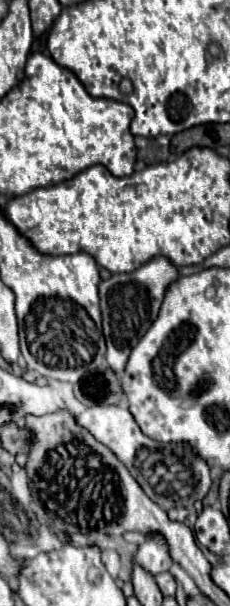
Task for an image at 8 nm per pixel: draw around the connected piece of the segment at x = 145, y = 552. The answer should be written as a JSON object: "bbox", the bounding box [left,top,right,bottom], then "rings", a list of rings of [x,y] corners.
{"bbox":[134,537,172,575],"rings":[[[146,537],[146,543],[138,547],[138,553],[134,555],[134,563],[146,569],[150,575],[158,575],[162,571],[168,571],[172,565],[170,555],[166,555],[166,543],[162,543],[162,537]]]}

